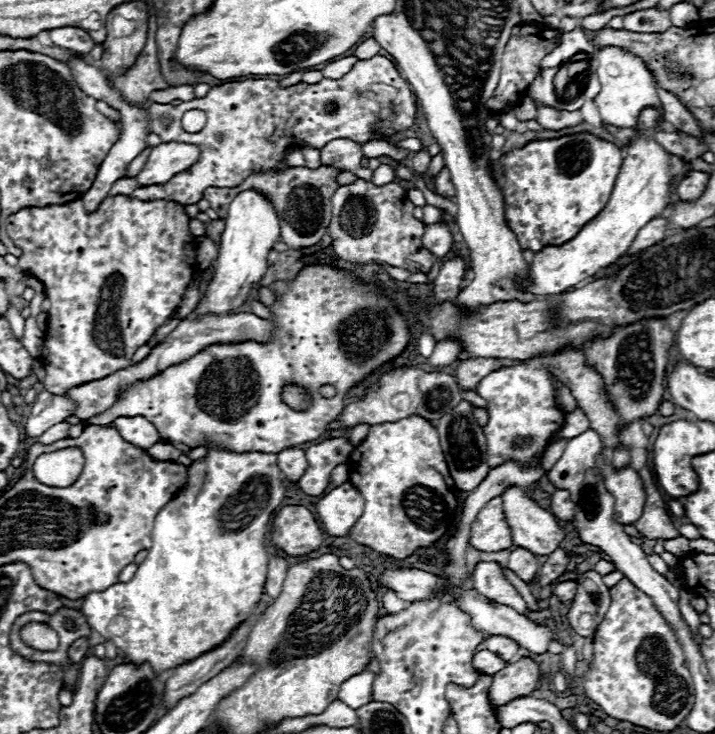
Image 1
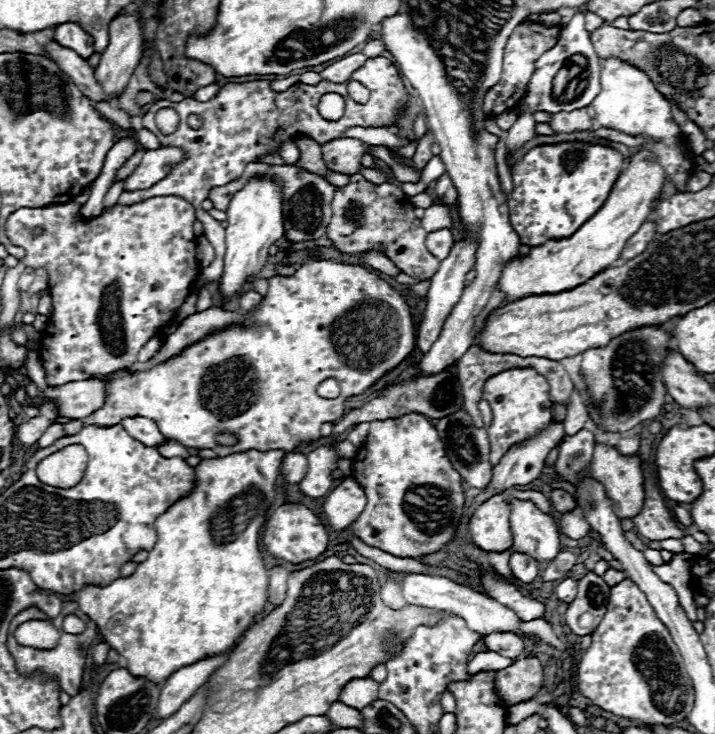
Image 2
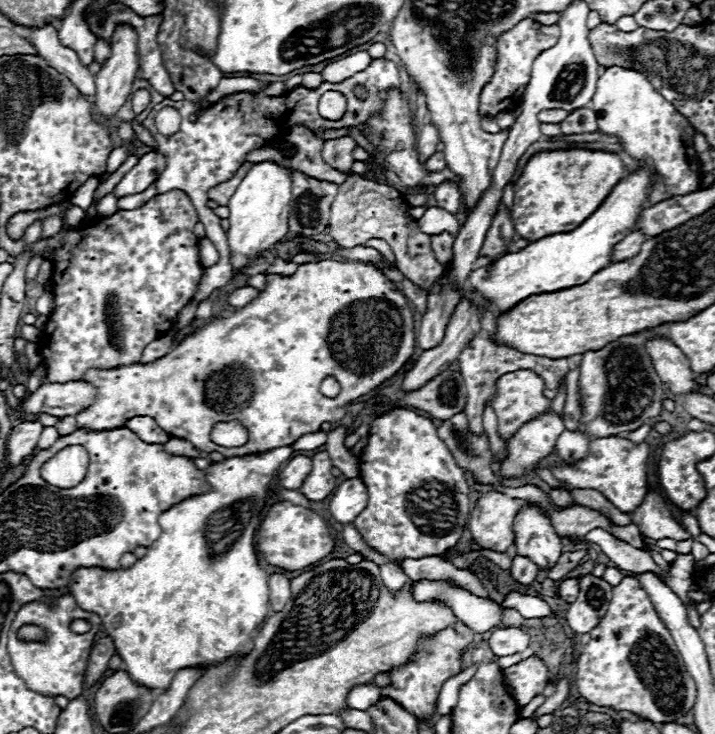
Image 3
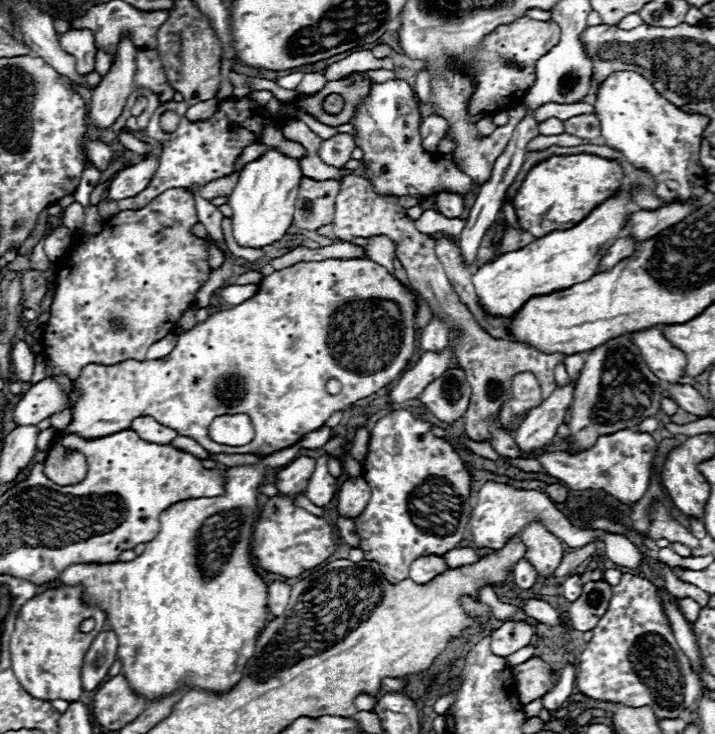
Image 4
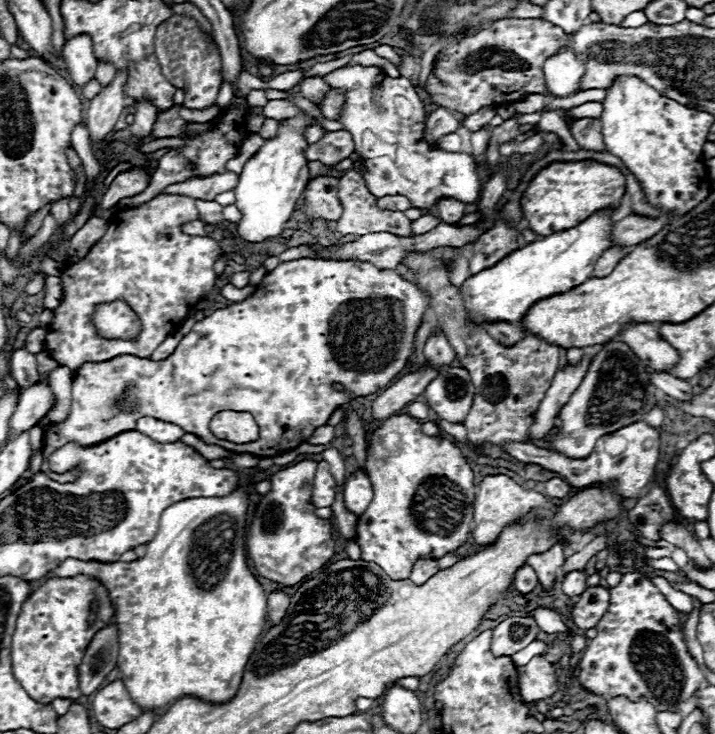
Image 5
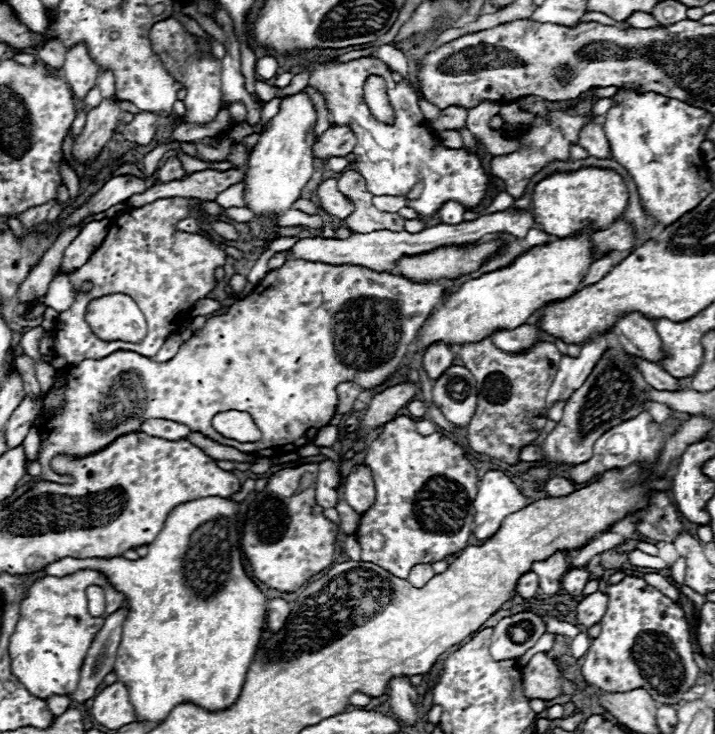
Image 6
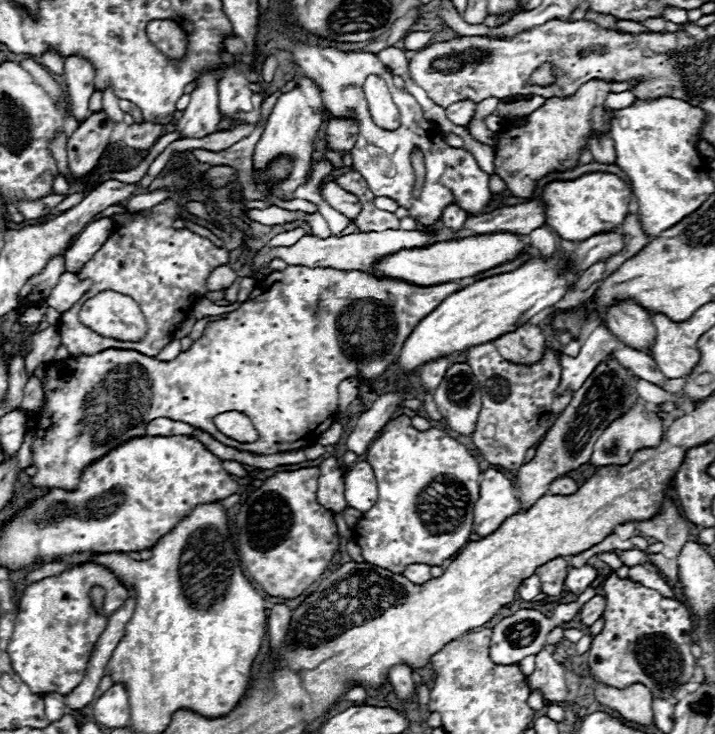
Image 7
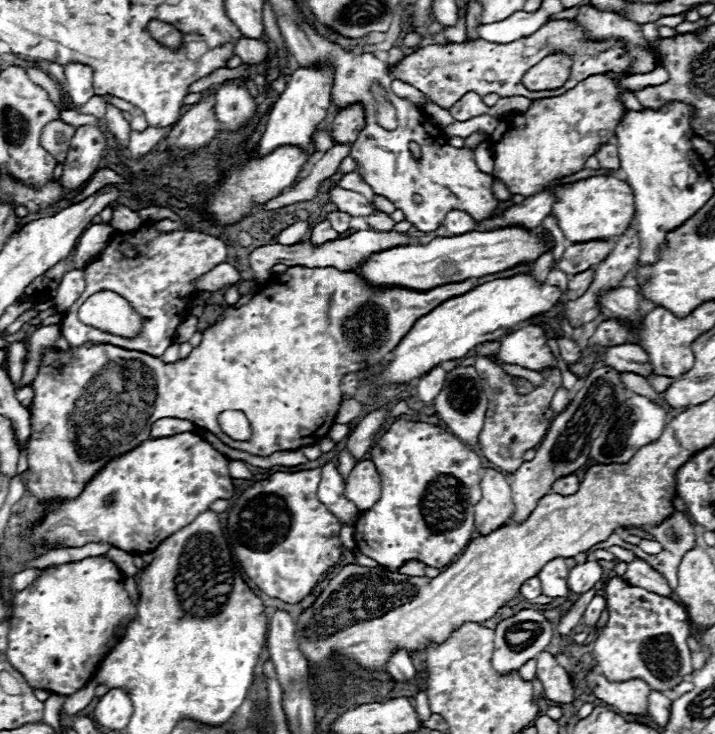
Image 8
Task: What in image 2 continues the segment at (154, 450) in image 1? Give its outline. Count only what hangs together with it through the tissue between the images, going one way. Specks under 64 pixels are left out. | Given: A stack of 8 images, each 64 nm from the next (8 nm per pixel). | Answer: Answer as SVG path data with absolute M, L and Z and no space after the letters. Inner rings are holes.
M166 440L164 444L158 446L158 452L160 452L164 458L174 458L174 456L178 456L178 458L188 458L188 456L190 456L190 450L188 450L184 444L176 442L176 440Z

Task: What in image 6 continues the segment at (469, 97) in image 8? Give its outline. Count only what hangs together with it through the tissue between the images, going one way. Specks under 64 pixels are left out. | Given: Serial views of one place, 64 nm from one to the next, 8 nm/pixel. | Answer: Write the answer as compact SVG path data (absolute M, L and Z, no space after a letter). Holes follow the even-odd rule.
M444 108L442 110L442 116L438 122L432 122L432 130L436 134L440 134L442 130L458 130L458 128L464 128L466 126L466 118L468 118L468 110L466 108Z

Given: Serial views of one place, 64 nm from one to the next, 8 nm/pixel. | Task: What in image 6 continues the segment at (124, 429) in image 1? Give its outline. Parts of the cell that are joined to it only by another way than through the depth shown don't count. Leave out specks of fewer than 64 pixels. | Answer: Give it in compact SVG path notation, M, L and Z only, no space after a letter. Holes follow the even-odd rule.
M152 418L152 420L142 422L142 432L148 436L164 438L164 440L178 440L178 438L186 438L190 434L190 428L184 424L176 424L172 420Z

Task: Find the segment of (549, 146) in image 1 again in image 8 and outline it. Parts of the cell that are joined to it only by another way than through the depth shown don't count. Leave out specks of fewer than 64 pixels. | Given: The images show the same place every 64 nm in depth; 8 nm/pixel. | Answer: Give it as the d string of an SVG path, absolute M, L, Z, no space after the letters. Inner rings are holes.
M590 176L574 184L556 186L554 192L558 200L552 206L552 214L558 218L564 238L570 242L608 240L622 236L636 216L632 188L614 176Z

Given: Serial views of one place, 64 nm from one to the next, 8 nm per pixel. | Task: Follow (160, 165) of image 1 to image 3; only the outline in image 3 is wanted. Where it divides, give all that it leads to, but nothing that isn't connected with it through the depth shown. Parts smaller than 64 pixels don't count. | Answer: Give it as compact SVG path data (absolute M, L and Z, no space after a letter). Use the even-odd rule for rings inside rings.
M158 152L144 154L140 158L140 162L130 172L126 172L124 178L116 184L114 194L120 198L120 196L142 192L158 178L158 174L164 170L164 166L166 166L166 158L162 154L158 154Z

